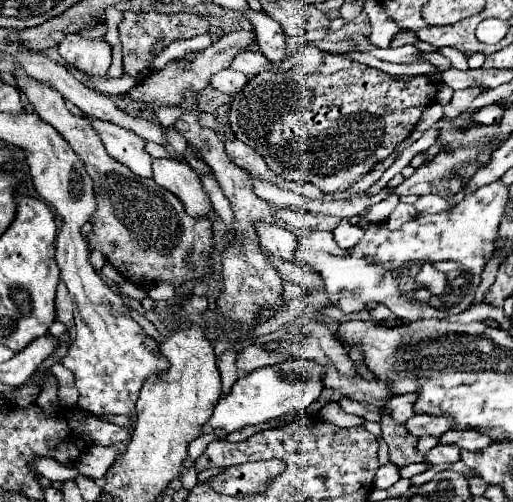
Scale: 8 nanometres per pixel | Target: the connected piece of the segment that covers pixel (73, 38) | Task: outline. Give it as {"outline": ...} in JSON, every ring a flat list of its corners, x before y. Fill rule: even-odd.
{"outline":[[68,33,66,39,60,41,58,53,66,65,90,77,104,77,112,63,112,49,104,39,86,39,76,33]]}

